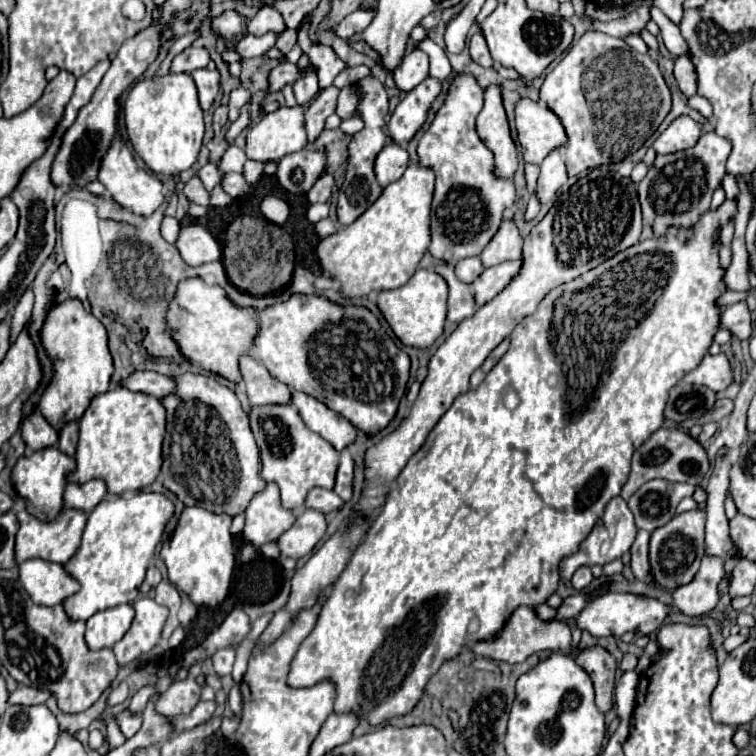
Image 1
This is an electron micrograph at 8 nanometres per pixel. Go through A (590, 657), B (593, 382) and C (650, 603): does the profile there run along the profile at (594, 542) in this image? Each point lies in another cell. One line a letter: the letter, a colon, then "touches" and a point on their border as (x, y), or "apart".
A: apart
B: touches (586, 537)
C: apart

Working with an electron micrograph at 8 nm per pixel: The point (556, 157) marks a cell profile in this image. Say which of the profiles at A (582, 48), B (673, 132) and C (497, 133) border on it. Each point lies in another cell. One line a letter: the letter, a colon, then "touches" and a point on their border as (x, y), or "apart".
A: touches (565, 162)
B: apart
C: apart

